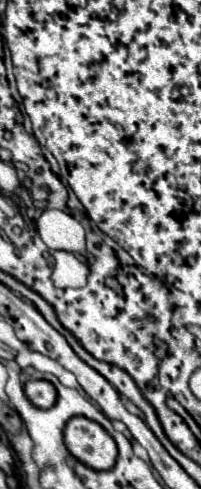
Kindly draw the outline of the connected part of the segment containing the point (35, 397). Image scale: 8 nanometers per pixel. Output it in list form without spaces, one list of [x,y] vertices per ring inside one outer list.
[[[28,380],[24,384],[24,392],[38,408],[48,408],[56,404],[56,386],[52,386],[52,382],[48,380]]]

